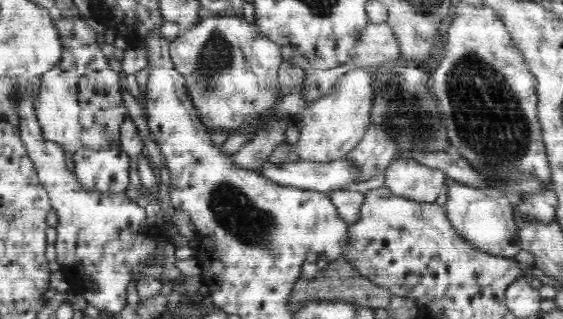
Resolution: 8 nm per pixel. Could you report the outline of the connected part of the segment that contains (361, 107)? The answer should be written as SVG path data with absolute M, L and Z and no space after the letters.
M356 69L344 73L330 94L314 100L299 112L300 138L293 151L298 153L301 160L322 163L335 161L346 157L350 150L356 148L371 125L370 110L377 98L372 80L372 69Z

